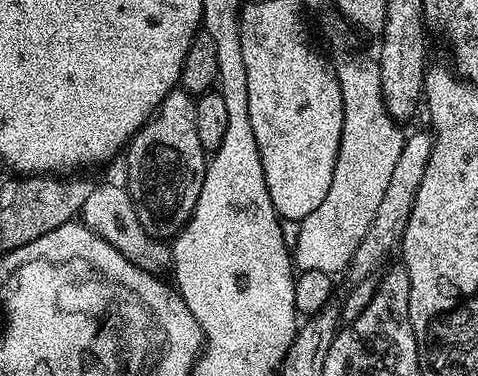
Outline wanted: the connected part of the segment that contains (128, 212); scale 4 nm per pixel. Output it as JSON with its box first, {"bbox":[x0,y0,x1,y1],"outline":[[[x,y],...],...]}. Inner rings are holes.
{"bbox":[79,183,169,273],"outline":[[[116,183],[93,186],[86,205],[82,205],[79,218],[95,235],[110,241],[110,245],[114,245],[114,249],[118,249],[122,257],[134,261],[134,265],[153,273],[160,273],[163,267],[165,270],[169,266],[169,248],[161,240],[146,233],[146,229],[142,229],[127,186],[120,184],[119,187]]]}

